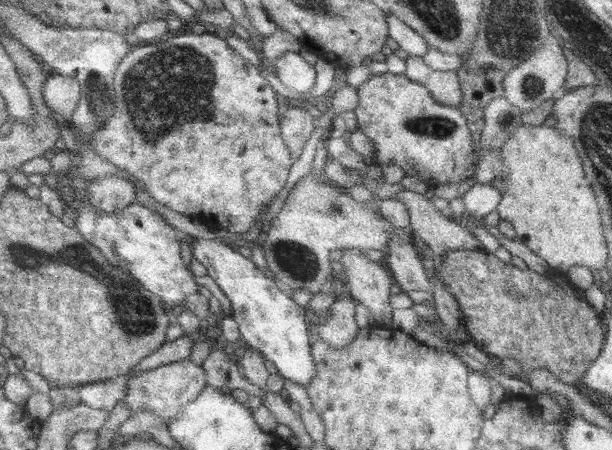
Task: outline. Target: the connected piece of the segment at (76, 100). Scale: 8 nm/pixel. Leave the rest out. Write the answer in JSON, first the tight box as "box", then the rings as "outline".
{"box":[43,73,83,121],"outline":[[[53,73],[44,83],[43,96],[55,116],[71,121],[83,98],[83,88],[76,77]]]}

